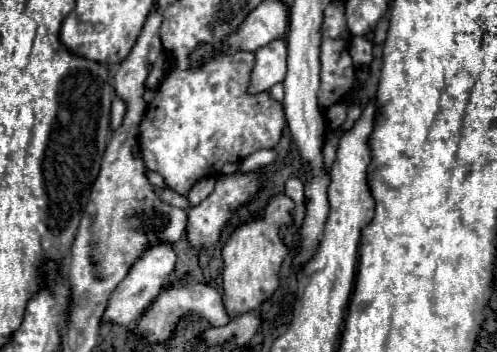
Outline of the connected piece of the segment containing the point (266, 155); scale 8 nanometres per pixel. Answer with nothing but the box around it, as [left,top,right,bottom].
[237,150,277,172]

